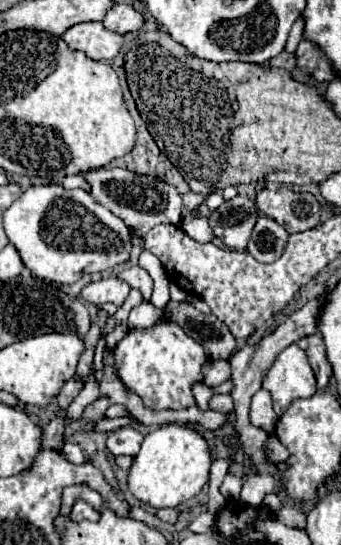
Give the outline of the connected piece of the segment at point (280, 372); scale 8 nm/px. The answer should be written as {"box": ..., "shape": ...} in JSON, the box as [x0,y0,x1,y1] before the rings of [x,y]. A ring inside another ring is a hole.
{"box":[263,344,317,416],"shape":[[[297,344],[287,346],[273,362],[263,382],[273,398],[273,410],[281,416],[297,398],[309,398],[317,392],[315,374],[307,362],[307,354]]]}

